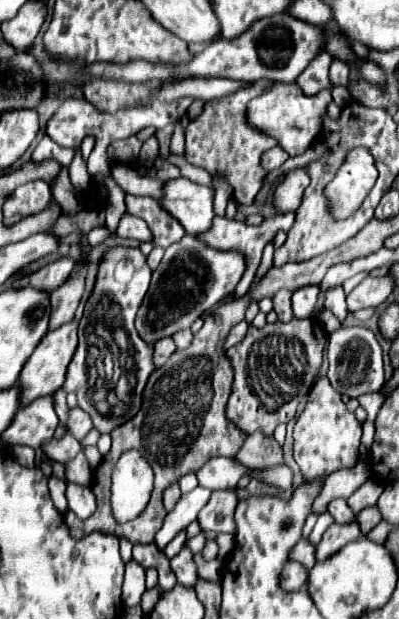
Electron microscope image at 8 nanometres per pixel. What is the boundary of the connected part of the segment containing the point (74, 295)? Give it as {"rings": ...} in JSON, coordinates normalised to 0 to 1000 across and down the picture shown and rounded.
{"rings":[[[206,438],[195,447],[170,451],[160,460],[150,460],[140,470],[125,473],[130,502],[125,502],[120,535],[135,535],[150,525],[175,522],[185,515],[185,502],[211,470],[211,447],[216,447],[216,438]]]}

